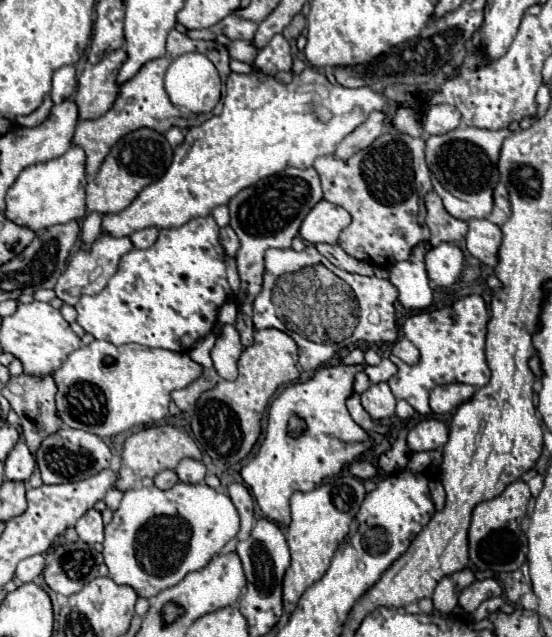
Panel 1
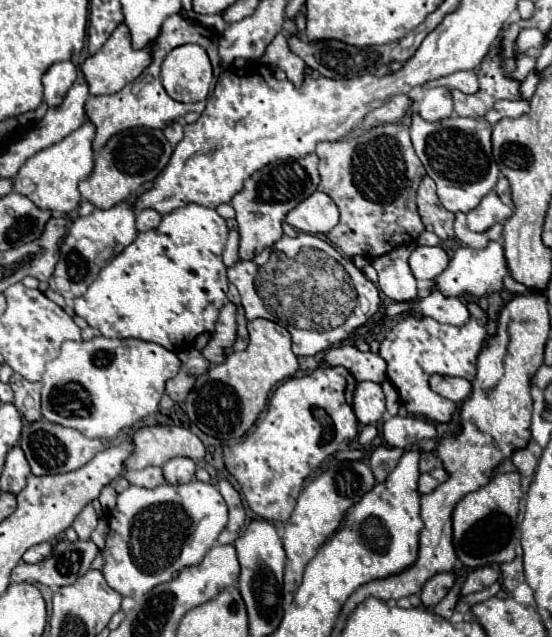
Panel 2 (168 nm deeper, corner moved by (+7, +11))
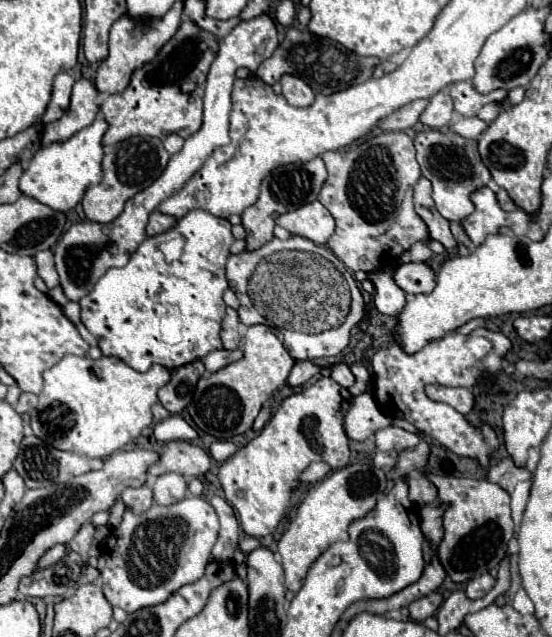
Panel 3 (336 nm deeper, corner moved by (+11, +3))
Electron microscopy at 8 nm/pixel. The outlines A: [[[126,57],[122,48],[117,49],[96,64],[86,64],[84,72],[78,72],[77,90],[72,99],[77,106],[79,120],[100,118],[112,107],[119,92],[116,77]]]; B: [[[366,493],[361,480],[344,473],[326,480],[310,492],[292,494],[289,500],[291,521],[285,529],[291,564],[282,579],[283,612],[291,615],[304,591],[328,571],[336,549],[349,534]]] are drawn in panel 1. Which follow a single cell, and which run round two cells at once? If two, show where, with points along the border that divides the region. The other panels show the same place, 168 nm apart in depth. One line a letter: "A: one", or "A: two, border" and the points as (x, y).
A: one
B: one

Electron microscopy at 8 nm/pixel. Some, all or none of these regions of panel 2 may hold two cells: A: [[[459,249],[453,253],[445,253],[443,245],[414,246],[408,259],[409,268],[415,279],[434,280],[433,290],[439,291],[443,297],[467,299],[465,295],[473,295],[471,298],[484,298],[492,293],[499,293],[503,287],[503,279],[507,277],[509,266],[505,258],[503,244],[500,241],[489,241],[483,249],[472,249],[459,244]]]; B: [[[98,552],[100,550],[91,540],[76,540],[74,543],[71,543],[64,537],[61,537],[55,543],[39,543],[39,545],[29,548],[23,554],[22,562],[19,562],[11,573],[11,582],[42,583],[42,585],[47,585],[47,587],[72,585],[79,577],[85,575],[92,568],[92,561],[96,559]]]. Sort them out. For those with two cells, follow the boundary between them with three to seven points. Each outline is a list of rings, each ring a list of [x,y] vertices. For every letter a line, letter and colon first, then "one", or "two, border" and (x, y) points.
A: two, border (450, 255), (446, 267), (433, 279)
B: two, border (54, 543), (51, 552), (45, 558), (31, 563), (22, 562)

